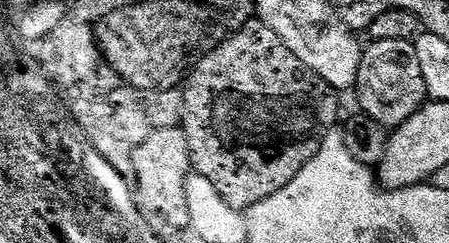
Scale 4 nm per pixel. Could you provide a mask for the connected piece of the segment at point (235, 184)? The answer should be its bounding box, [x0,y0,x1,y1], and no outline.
[183,22,341,210]

